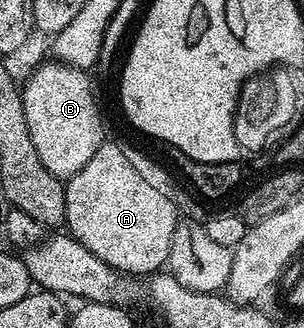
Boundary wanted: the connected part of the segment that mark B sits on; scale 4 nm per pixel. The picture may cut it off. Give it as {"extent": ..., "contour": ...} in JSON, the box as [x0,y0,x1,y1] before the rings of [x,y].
{"extent":[21,62,106,178],"contour":[[[52,62],[37,68],[33,77],[23,84],[21,101],[25,107],[31,142],[51,174],[68,178],[83,170],[91,162],[95,150],[106,143],[105,128],[101,125],[101,112],[97,109],[97,96],[93,93],[90,73],[71,64]]]}

